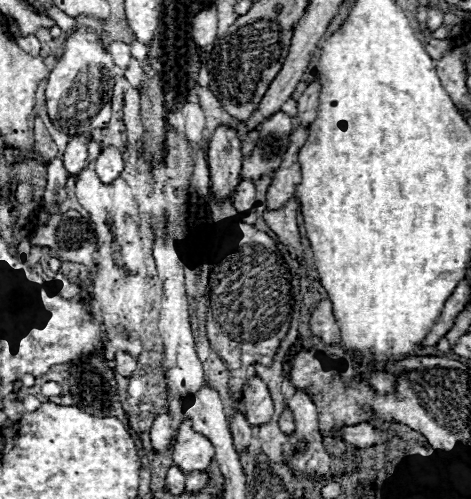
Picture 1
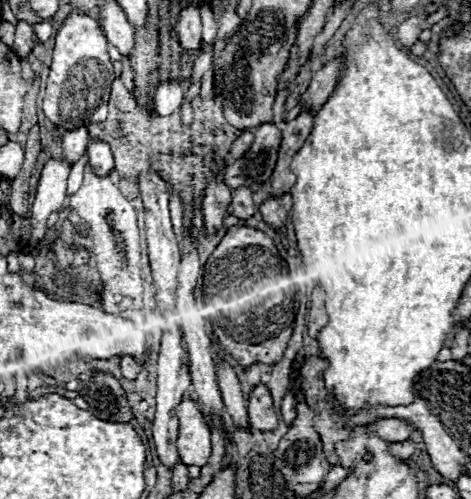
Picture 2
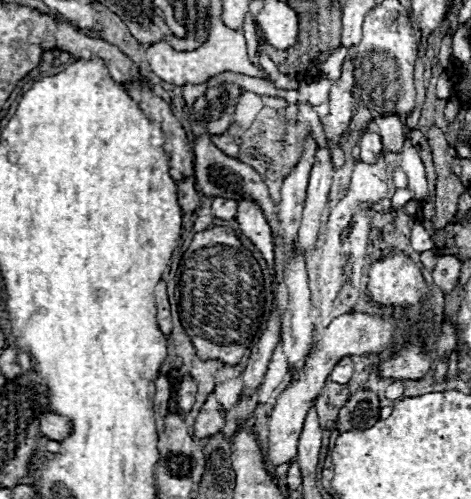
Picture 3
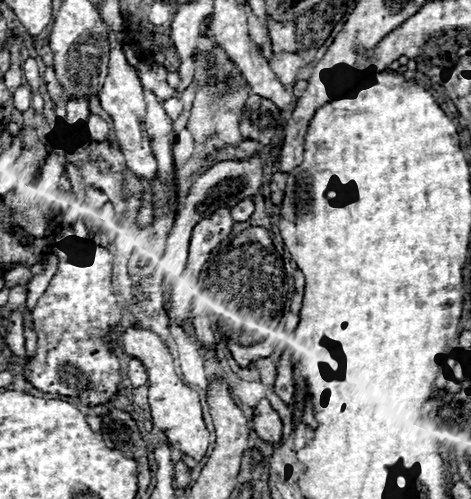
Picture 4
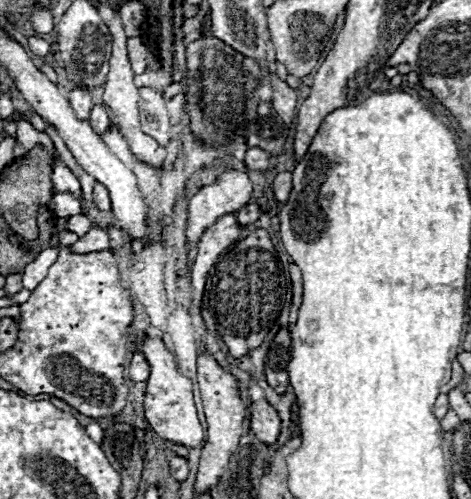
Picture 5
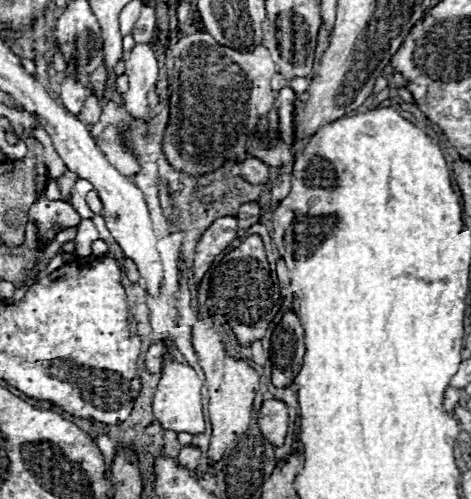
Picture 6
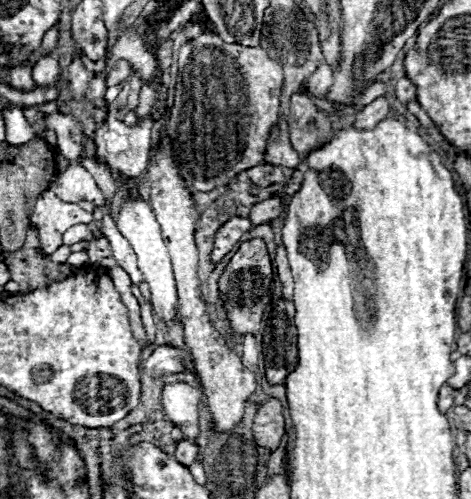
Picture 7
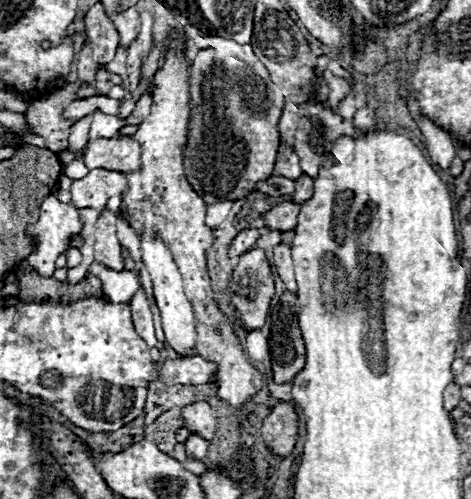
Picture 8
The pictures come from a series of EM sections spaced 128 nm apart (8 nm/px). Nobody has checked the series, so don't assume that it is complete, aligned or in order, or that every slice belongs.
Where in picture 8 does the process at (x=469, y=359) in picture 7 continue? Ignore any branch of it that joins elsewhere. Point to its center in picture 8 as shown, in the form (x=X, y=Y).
(x=469, y=377)

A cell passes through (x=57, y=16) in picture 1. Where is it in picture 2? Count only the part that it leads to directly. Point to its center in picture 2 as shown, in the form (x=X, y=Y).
(x=18, y=0)

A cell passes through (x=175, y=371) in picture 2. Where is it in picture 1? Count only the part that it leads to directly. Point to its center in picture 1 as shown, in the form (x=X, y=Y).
(x=161, y=433)

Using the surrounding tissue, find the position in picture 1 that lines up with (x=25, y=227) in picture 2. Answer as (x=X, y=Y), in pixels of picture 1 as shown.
(x=29, y=226)

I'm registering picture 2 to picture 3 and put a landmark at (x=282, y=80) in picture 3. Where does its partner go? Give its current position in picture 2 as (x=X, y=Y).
(x=184, y=81)

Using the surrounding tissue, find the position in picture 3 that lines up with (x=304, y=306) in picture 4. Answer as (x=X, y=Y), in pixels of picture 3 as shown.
(x=162, y=308)

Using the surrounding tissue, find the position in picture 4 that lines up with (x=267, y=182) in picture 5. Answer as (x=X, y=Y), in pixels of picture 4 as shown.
(x=263, y=179)

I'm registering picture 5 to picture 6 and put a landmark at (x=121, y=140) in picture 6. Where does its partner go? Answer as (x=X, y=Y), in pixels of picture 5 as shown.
(x=127, y=138)

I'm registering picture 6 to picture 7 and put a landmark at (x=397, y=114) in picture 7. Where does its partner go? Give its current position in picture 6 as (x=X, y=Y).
(x=391, y=116)

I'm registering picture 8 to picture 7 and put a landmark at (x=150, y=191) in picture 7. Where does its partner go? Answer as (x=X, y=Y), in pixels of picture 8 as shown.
(x=156, y=196)

